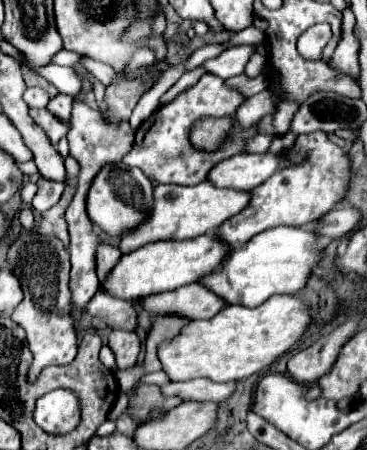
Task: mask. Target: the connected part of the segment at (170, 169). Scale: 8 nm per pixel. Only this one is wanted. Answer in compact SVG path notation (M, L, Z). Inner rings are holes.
M209 73L202 75L196 85L188 87L174 101L158 107L146 121L142 121L142 125L136 129L136 139L134 139L132 151L122 161L130 167L142 169L144 175L156 183L198 185L206 179L206 173L212 169L212 165L216 165L218 161L222 161L226 157L240 153L244 139L256 135L256 127L252 127L248 131L240 131L240 127L238 127L234 113L242 101L244 101L244 97L240 93L236 93L234 89L228 89L220 77ZM202 115L210 115L210 117L230 115L234 119L232 135L236 137L236 141L226 141L226 147L216 153L204 153L204 151L194 149L188 141L188 133L190 133L192 121Z

